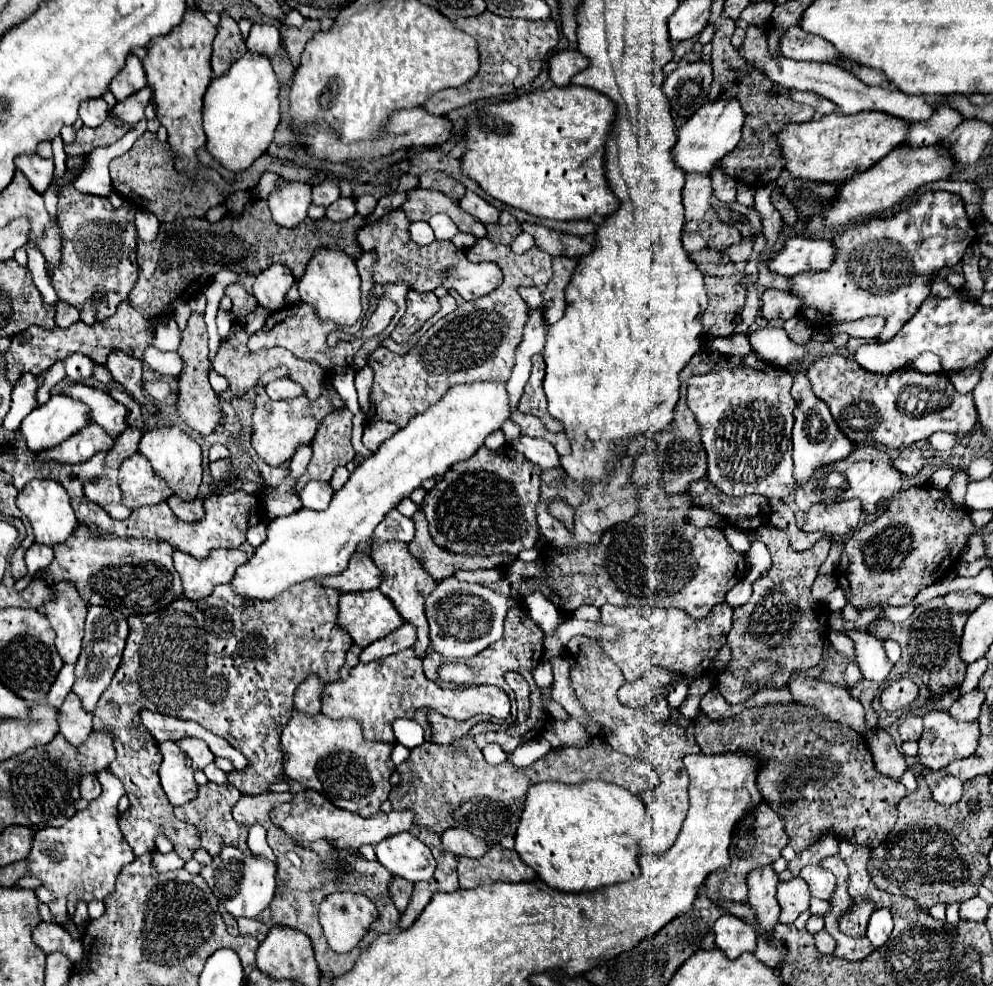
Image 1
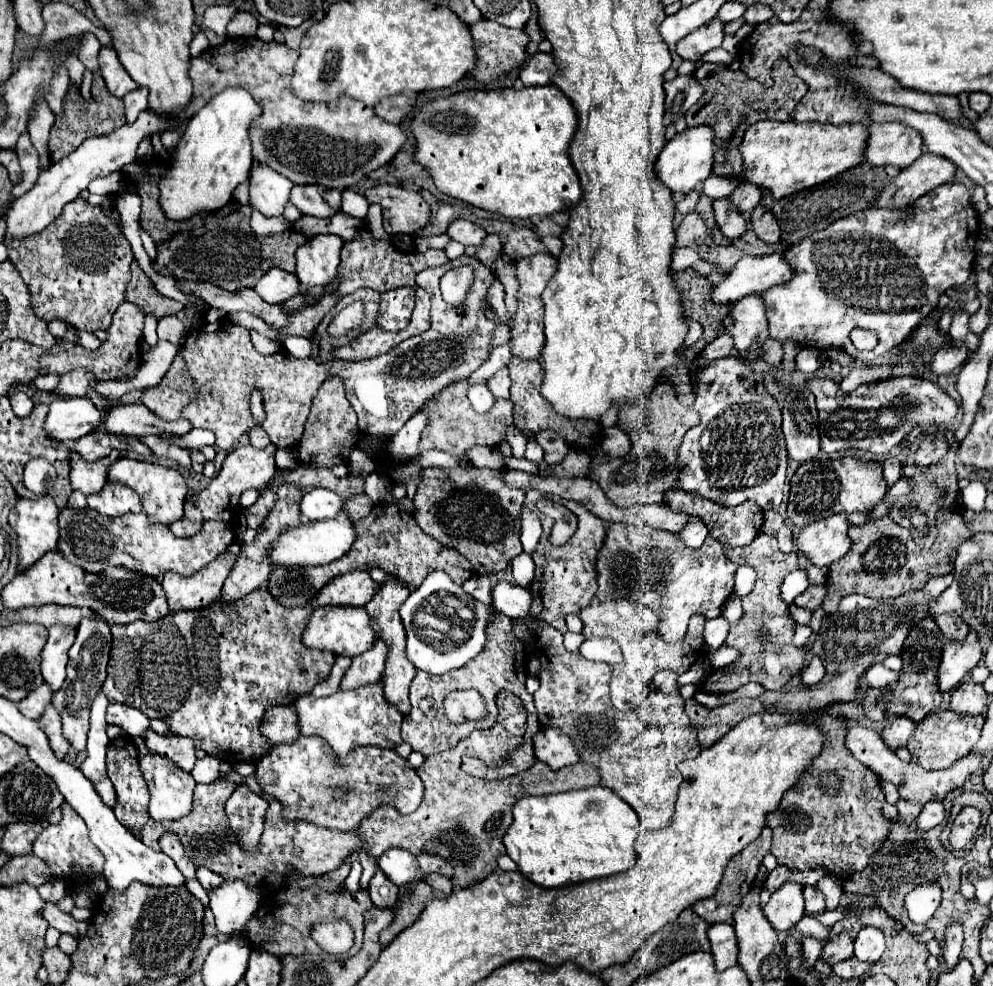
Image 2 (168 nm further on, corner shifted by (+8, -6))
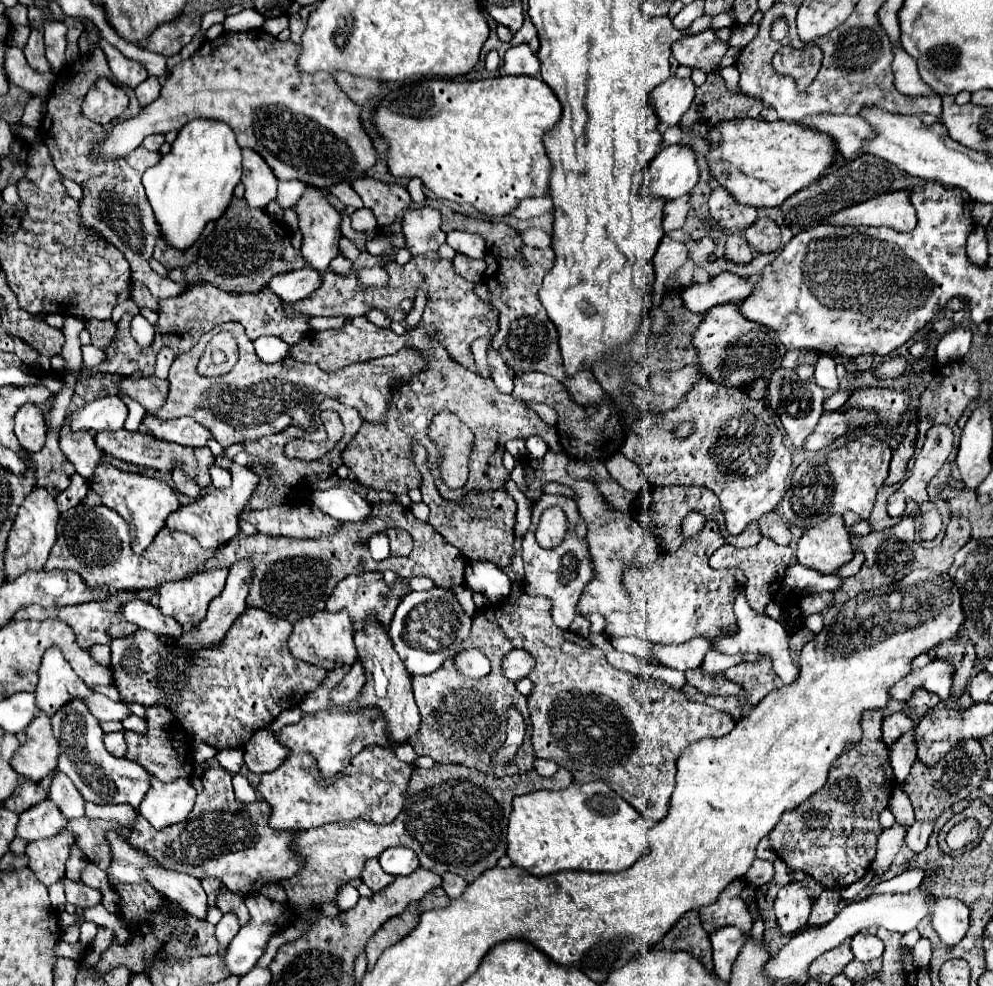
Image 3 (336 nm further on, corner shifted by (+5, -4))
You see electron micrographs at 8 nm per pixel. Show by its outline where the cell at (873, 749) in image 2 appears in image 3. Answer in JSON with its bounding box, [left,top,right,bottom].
[872,823,906,875]

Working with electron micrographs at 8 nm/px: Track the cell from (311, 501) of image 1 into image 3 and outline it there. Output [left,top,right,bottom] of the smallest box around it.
[312,487,370,521]

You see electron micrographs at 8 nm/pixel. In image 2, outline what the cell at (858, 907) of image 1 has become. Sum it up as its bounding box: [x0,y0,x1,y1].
[821,931,853,967]

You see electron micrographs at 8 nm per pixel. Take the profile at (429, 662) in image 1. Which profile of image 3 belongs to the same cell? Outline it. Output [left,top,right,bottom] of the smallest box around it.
[410,613,536,777]

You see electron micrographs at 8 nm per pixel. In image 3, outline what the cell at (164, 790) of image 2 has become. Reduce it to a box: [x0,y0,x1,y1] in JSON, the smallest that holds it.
[138,775,196,829]

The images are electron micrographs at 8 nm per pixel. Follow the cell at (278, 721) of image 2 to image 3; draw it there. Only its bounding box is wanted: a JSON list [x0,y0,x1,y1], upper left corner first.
[244,729,288,773]

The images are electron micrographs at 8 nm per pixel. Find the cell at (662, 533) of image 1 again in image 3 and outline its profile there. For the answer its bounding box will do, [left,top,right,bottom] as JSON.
[624,521,746,645]

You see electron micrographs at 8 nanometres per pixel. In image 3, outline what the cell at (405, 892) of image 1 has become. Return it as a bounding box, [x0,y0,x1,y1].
[362,859,394,893]

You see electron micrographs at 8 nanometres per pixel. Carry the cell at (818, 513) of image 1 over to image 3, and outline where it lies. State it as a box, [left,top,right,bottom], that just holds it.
[796,515,854,573]

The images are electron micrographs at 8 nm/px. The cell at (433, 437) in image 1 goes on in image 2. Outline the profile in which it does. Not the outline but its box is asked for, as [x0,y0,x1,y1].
[271,511,355,567]

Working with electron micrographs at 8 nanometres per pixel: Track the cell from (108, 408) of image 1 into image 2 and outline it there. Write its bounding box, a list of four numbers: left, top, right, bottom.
[105,403,193,435]

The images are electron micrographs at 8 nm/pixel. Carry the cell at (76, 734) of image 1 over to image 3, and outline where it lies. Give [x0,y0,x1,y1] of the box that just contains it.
[12,711,60,781]

